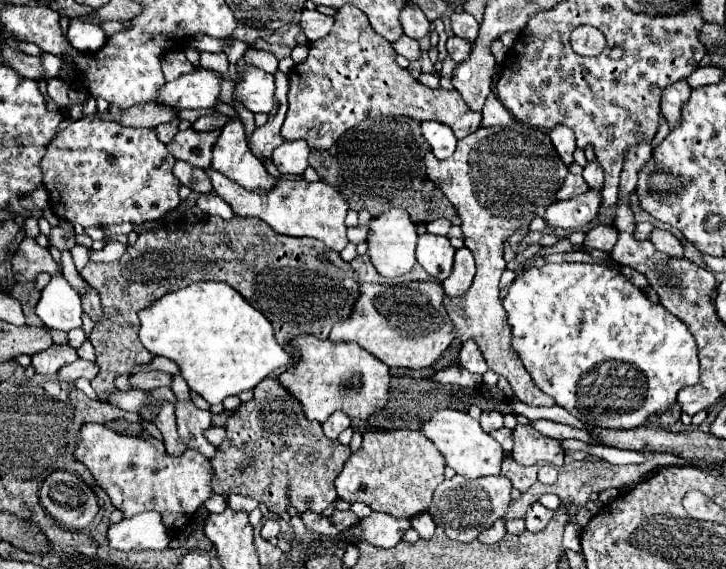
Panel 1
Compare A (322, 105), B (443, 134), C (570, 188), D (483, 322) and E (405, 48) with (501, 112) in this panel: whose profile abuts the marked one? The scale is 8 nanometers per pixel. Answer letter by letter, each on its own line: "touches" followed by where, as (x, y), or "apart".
A: touches (481, 119)
B: apart
C: apart
D: touches (497, 125)
E: apart

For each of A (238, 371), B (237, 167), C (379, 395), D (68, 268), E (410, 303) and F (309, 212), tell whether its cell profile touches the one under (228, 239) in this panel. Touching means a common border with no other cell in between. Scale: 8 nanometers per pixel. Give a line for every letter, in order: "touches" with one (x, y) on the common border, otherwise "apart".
A: touches (201, 281)
B: apart
C: touches (307, 334)
D: touches (84, 280)
E: touches (349, 315)
F: touches (289, 235)

